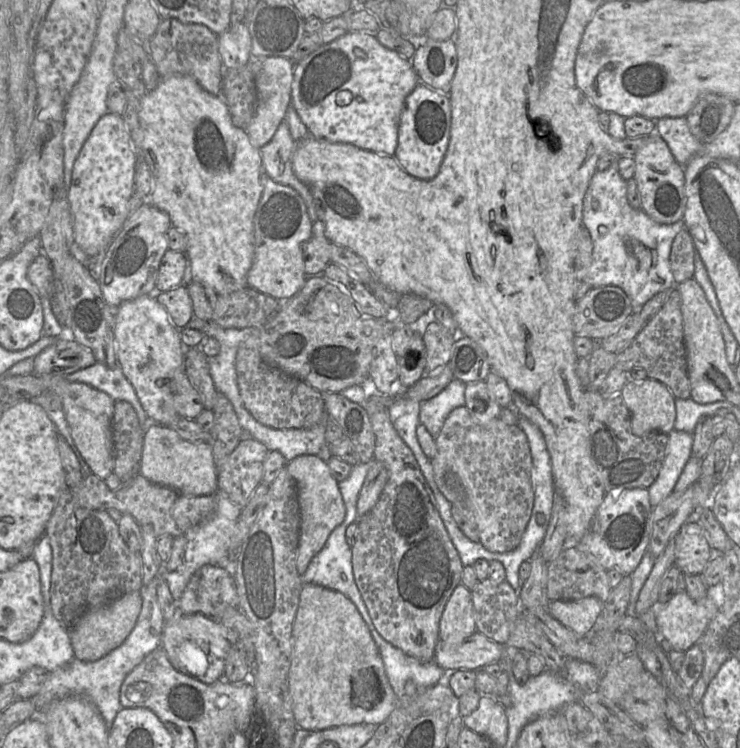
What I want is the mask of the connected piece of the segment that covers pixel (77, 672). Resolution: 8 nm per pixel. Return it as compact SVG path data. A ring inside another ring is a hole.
M157 578L142 587L142 606L136 624L125 641L99 660L86 662L76 658L66 666L48 673L39 692L30 700L37 710L45 710L52 703L68 697L82 697L91 701L110 730L121 709L120 687L125 677L152 651L162 648L161 637L165 620L157 599Z

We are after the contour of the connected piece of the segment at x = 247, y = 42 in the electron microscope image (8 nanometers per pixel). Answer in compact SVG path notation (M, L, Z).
M245 22L230 25L218 38L219 54L225 69L237 69L249 63L252 38Z

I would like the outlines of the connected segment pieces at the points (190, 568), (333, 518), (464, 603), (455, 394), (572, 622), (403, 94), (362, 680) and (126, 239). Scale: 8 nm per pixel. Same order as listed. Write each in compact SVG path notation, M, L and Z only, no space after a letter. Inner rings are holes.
M216 491L215 510L201 523L193 526L186 533L186 550L184 561L175 571L165 573L169 590L175 602L178 602L191 578L191 576L204 565L218 565L230 567L231 539L234 528L241 514L241 509L234 505L224 492Z
M318 455L297 456L286 467L297 488L300 511L297 570L302 575L311 560L322 550L331 532L344 521L346 509L339 482L333 477L327 462Z
M460 583L447 601L439 623L439 637L457 643L477 631L471 591Z
M454 379L439 394L420 403L419 421L436 438L452 410L465 405L467 384Z
M589 596L575 601L550 601L550 614L563 626L582 637L589 633L603 608L603 602Z
M349 31L295 64L291 105L310 136L394 156L403 104L419 80L411 61L381 45L376 34Z
M303 584L292 630L289 693L298 729L320 731L342 725L379 725L401 705L418 703L422 715L451 711L458 698L448 685L421 689L415 698L398 697L386 676L373 637L354 603L344 594Z
M150 203L142 204L129 215L107 248L106 256L100 266L91 270L109 305L117 308L125 301L156 291L158 269L163 255L168 250L167 231L171 227L169 215Z

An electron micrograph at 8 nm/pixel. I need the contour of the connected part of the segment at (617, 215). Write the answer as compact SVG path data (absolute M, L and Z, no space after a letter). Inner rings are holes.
M618 160L606 170L593 174L583 199L582 225L588 229L593 242L589 271L592 288L608 285L620 287L635 310L640 309L657 293L676 288L669 256L675 236L681 230L686 230L684 222L680 220L673 224L657 223L642 209L632 208L627 201L627 181L619 173ZM594 199L598 202L597 209L592 207ZM626 238L635 239L650 250L652 264L648 271L640 271L638 260L628 252Z

